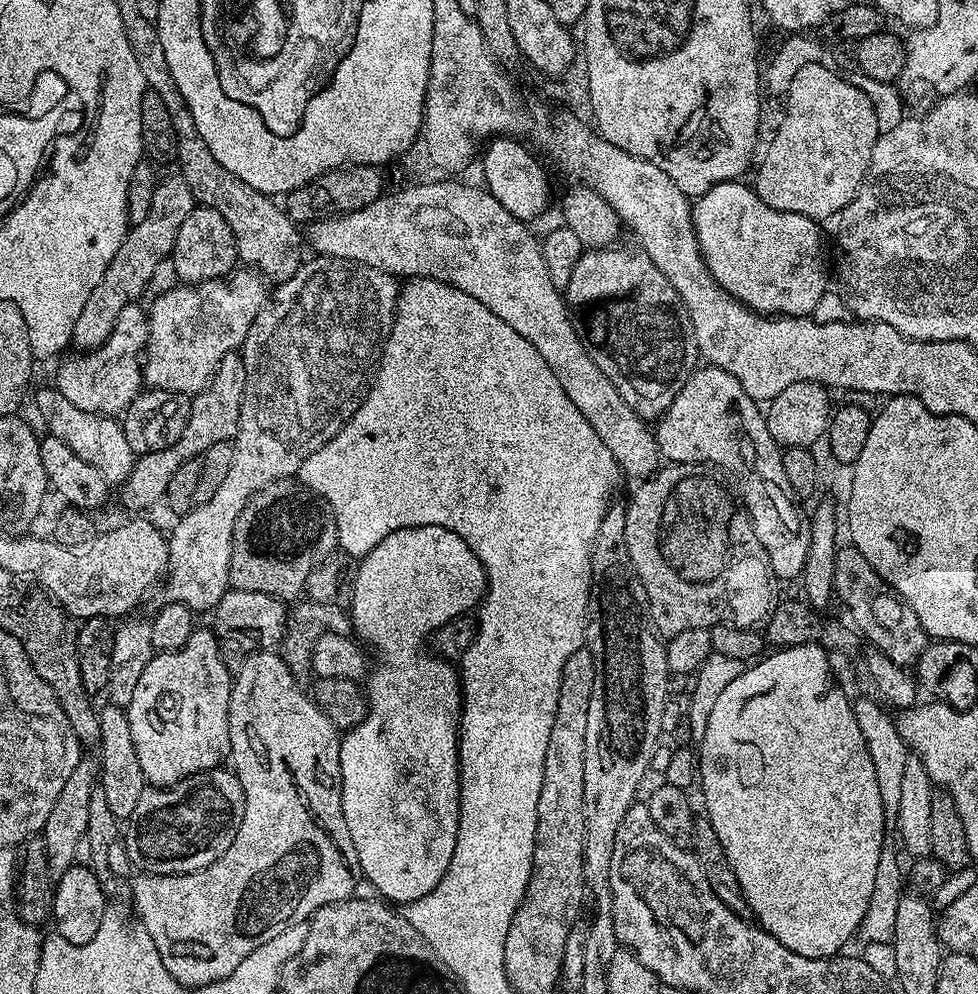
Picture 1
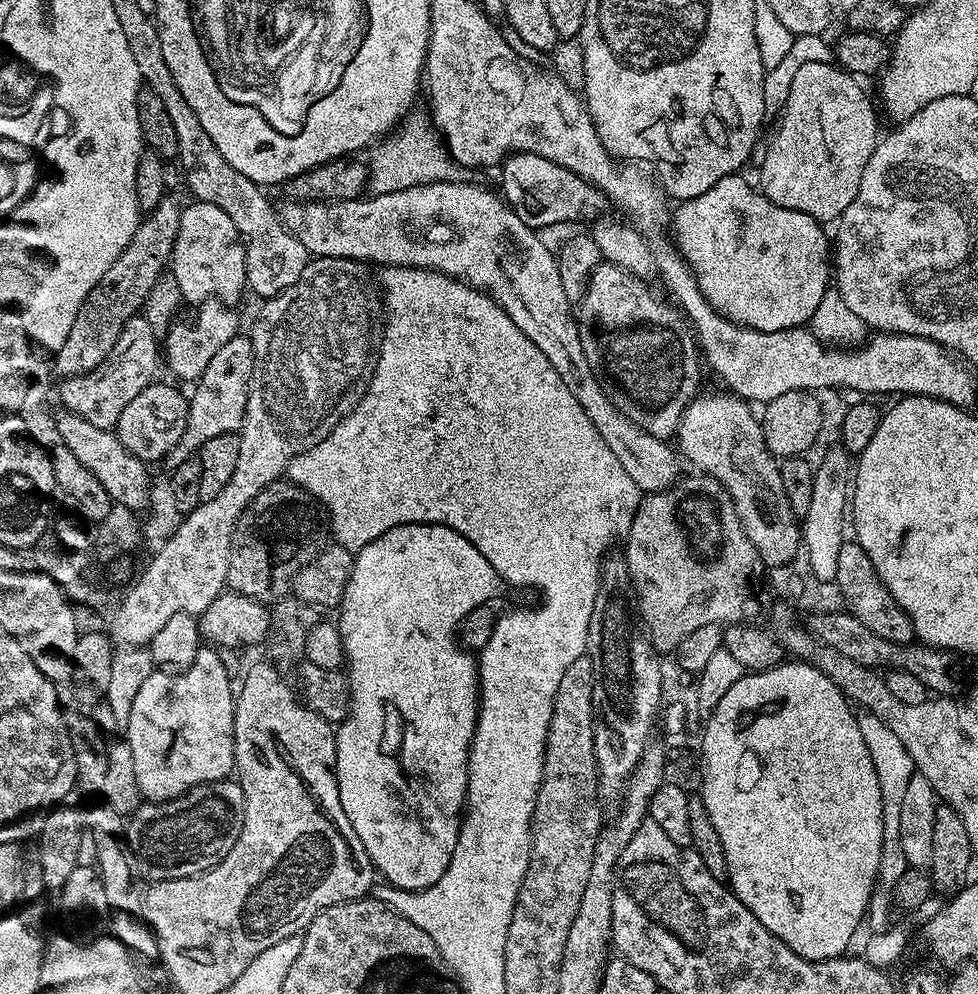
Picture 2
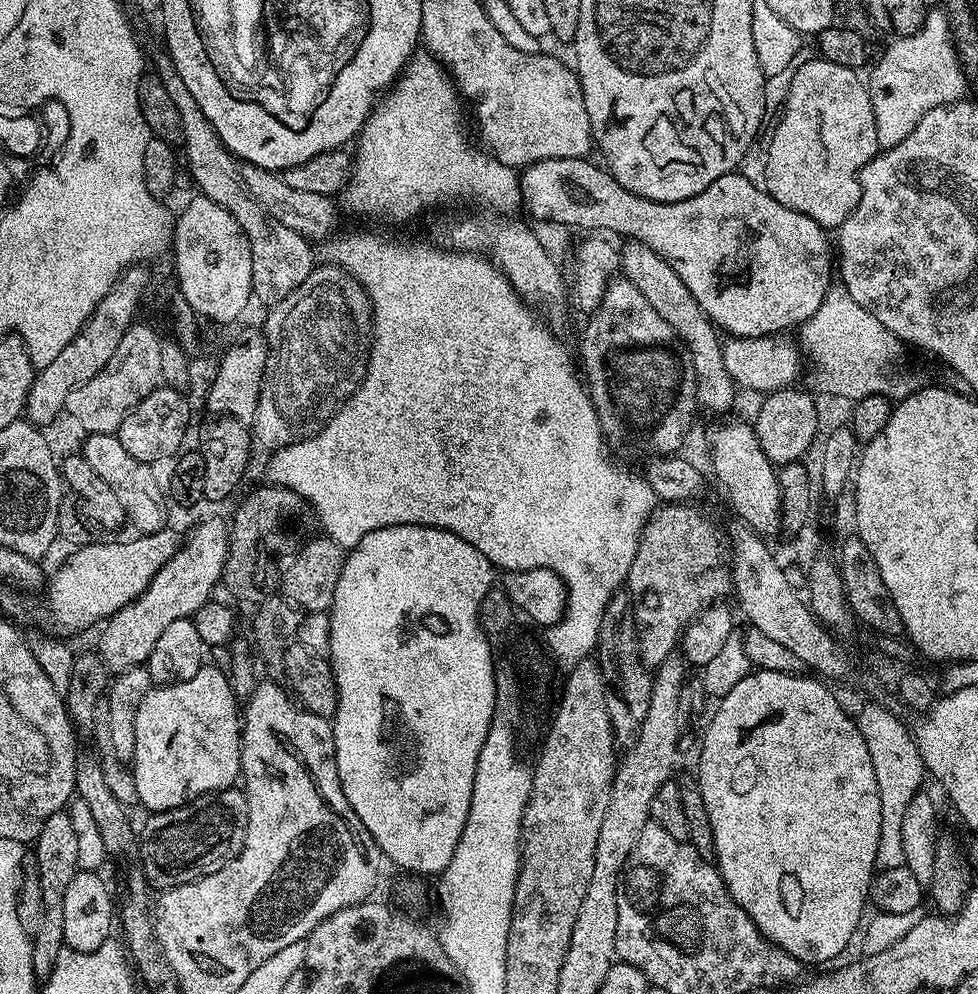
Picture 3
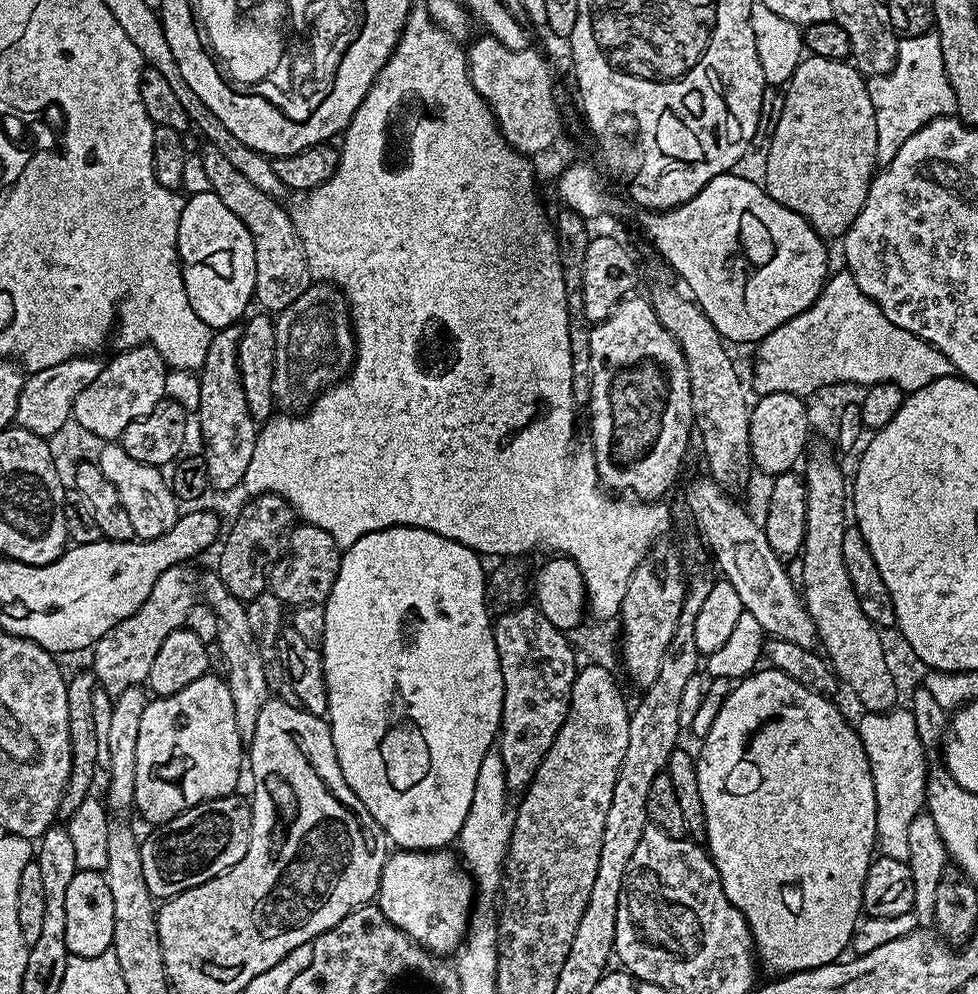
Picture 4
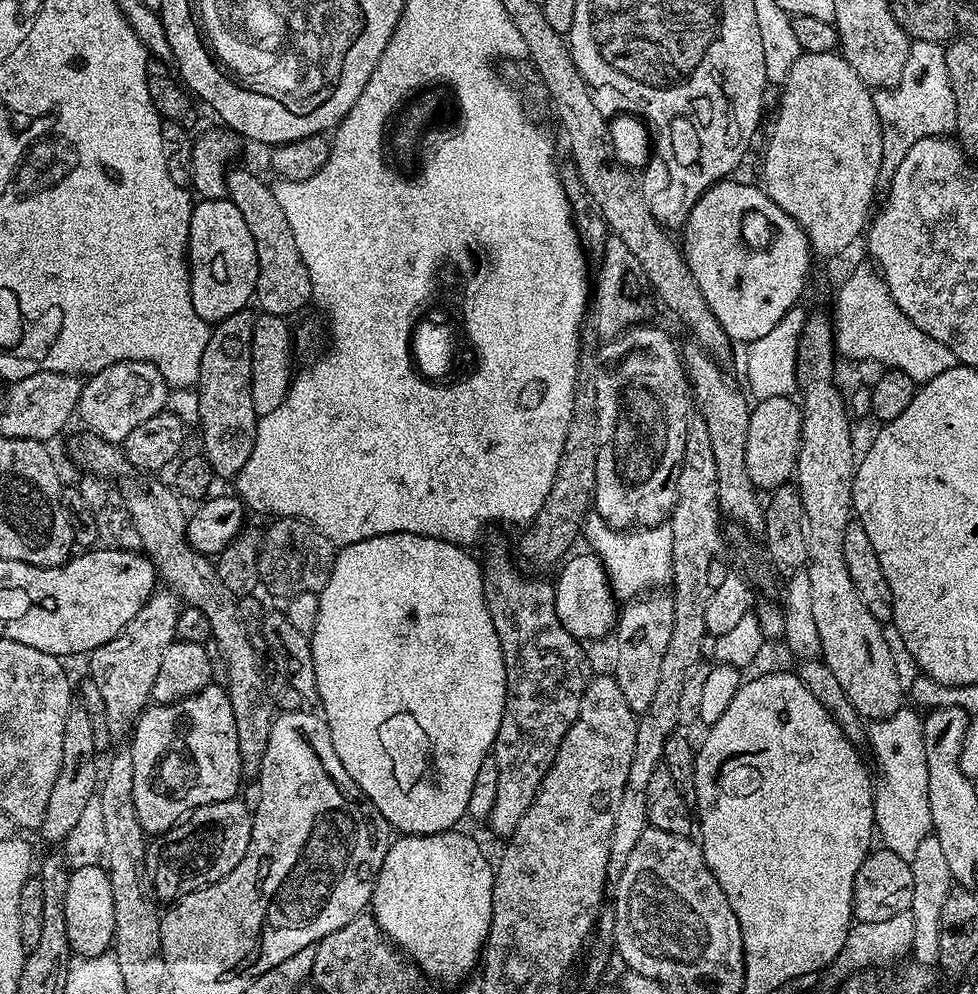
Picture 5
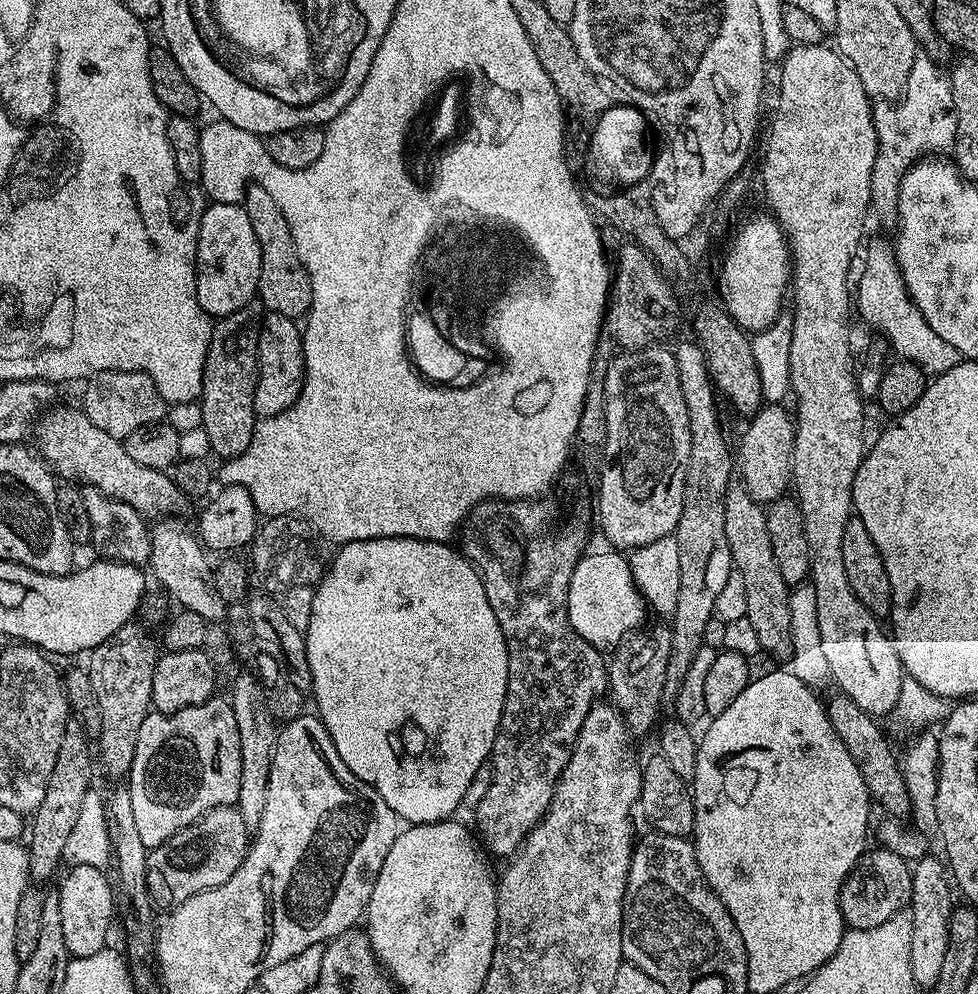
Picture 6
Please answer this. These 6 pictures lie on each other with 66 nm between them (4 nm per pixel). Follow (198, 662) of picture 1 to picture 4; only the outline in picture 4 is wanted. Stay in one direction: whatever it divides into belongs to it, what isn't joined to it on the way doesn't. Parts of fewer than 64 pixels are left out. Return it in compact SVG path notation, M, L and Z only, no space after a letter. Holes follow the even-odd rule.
M209 674L198 678L198 682L190 682L190 686L186 686L186 690L178 690L178 694L170 694L169 696L158 696L147 701L145 710L142 713L142 720L138 729L137 744L137 772L136 781L134 782L134 800L135 811L140 811L142 819L148 823L148 826L159 826L170 822L179 812L185 812L188 808L198 806L207 800L213 800L219 796L230 796L237 791L236 788L240 784L240 771L246 768L246 744L240 739L238 734L238 726L234 723L234 698L230 698L230 690L228 689L227 679L220 680L215 674Z

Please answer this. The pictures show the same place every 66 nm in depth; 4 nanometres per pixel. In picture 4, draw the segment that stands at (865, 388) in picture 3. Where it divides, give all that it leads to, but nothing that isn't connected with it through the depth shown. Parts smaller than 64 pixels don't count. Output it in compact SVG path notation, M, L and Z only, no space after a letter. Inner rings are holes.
M851 272L829 275L820 297L802 314L782 322L755 345L756 373L750 388L757 397L775 392L801 398L815 396L824 385L837 379L836 364L844 364L844 383L871 386L894 383L906 394L930 386L938 378L953 375L950 358L930 342L902 330L867 296Z

